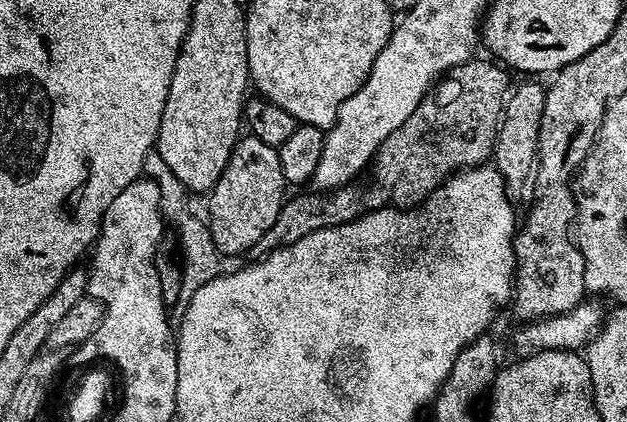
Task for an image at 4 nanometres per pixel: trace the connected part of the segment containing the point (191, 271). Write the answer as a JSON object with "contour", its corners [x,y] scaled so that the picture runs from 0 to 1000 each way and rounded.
{"contour":[[[249,353],[239,358],[233,377],[230,377],[228,417],[239,427],[247,427],[250,443],[255,445],[255,486],[260,507],[266,521],[274,519],[281,528],[284,562],[281,576],[284,583],[284,609],[290,621],[290,697],[301,704],[313,692],[325,671],[332,671],[338,659],[348,654],[352,645],[354,609],[343,576],[338,573],[338,557],[333,531],[297,500],[292,500],[300,469],[300,453],[292,436],[276,415],[274,400],[268,386],[262,382],[258,365]]]}

